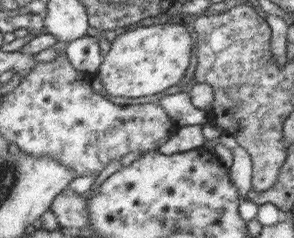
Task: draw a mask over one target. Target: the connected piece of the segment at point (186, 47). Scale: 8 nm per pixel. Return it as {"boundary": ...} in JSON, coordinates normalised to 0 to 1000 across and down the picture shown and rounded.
{"boundary":[[[548,92],[514,109],[466,113],[418,143],[398,143],[378,185],[367,227],[354,239],[340,294],[323,311],[354,361],[350,387],[398,408],[507,408],[568,382],[622,340],[656,231],[656,155],[629,101],[582,101]]]}

